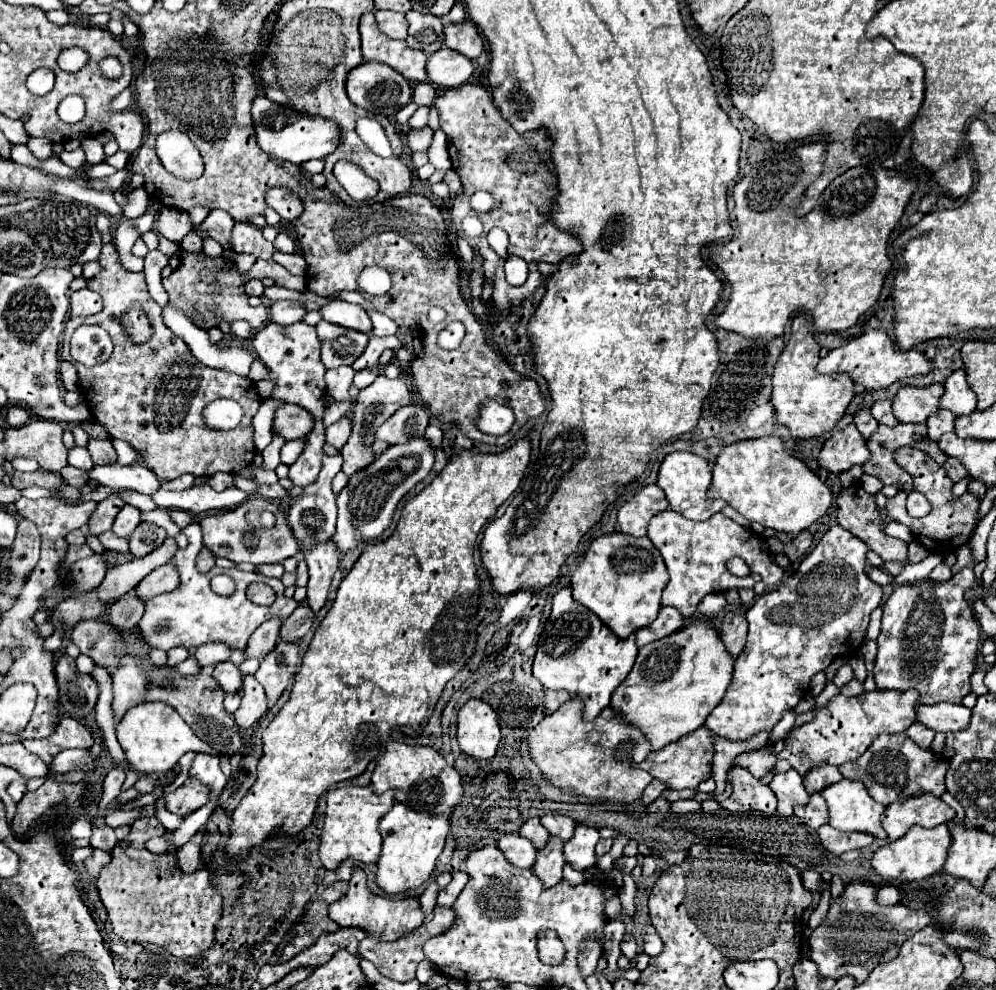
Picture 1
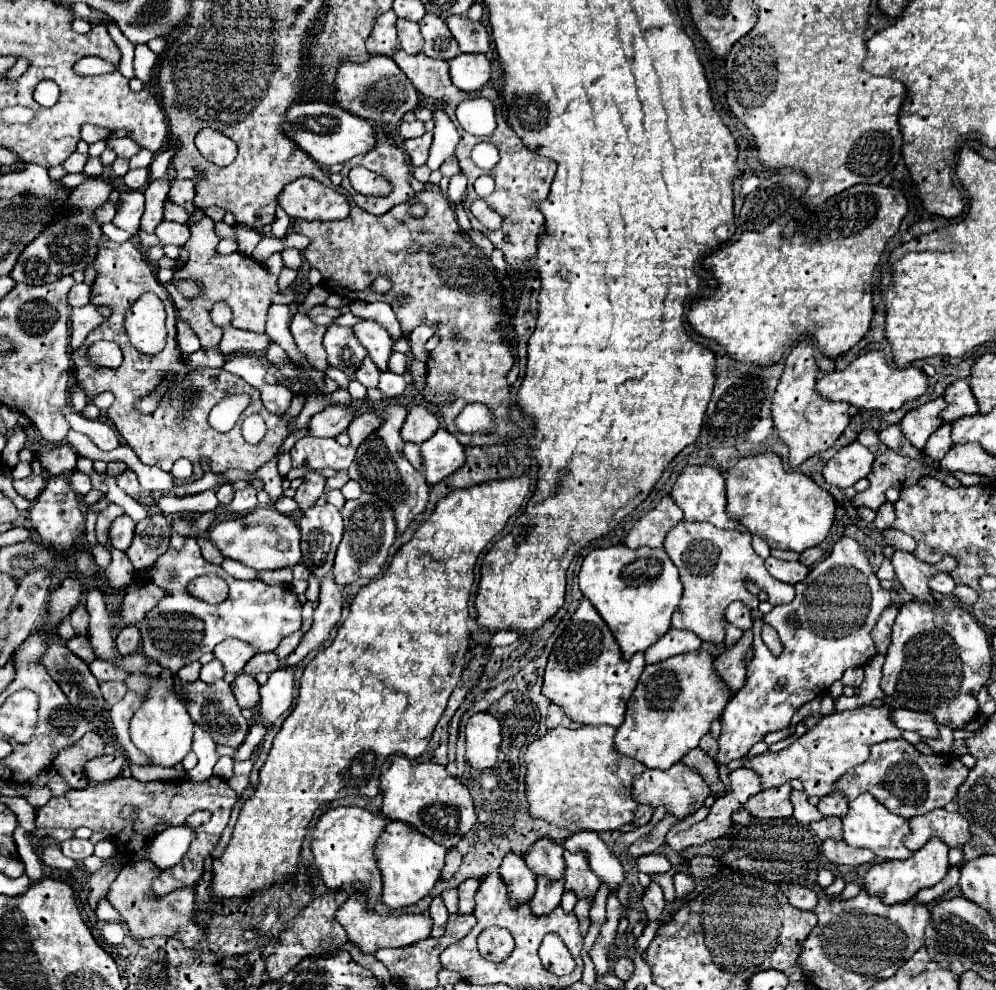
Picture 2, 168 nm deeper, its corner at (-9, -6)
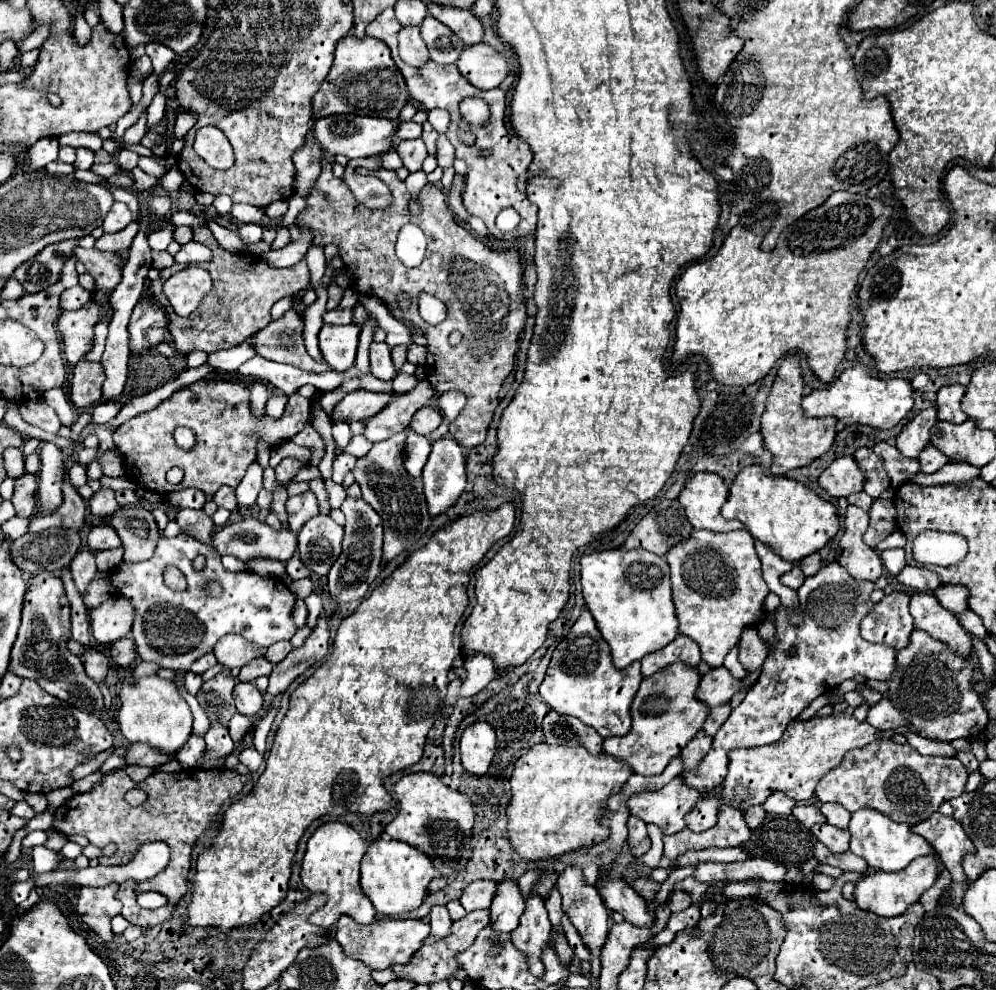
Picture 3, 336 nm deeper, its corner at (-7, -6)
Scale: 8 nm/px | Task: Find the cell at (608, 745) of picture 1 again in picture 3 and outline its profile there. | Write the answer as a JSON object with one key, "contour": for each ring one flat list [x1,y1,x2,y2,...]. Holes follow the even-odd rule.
{"contour":[[538,743,534,745,526,755,522,755,512,771,510,777,510,801,506,809,508,825,506,825,506,835,512,845,512,849,526,861,542,861,542,859,552,859,560,857,568,851,576,851,582,847,592,847,608,837,608,829,598,823,598,817,606,813,604,801,612,795,616,795,622,785,628,781,632,775,630,767,626,763,602,753,602,755,590,755,584,747,564,747,564,745,548,745,548,743]]}

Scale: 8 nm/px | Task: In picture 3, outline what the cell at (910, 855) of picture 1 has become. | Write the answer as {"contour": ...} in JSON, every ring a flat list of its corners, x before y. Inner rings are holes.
{"contour":[[930,855,928,857,918,857,914,859,906,869,898,873,884,873,884,871,874,871,868,873,860,883,854,887,854,903,862,911,872,911,878,917,896,917,902,915,912,903,920,899,920,895,930,889,936,881,936,859]]}

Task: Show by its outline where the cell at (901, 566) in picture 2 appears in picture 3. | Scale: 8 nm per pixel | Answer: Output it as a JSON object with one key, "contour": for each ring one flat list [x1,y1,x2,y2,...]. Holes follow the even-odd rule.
{"contour":[[914,593,910,601,910,615,914,619,916,629,928,631,934,639,946,643,950,649,958,651,962,657,972,655,970,635,962,629,956,615,946,611,934,595,930,593]]}

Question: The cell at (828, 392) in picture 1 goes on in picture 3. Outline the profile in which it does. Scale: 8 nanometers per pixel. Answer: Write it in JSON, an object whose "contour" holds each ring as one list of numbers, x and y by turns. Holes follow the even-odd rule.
{"contour":[[788,355,782,359,778,375,774,379,774,385,770,389,766,409,760,421,760,433,764,439,764,447,772,453,772,475,784,475,790,469,806,467,814,459,822,457,834,443,834,425,836,419,826,417,826,419,808,419,802,411,802,371,800,371,800,357,798,355]]}

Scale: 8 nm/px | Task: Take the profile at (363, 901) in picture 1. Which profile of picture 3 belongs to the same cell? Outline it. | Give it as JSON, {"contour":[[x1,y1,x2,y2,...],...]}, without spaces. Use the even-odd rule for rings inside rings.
{"contour":[[342,915,336,923,336,941,346,955,362,961,370,969,388,969,396,963,410,963,412,955,422,947,422,941,430,935,430,925,422,919,376,919,372,925,358,925,354,919]]}

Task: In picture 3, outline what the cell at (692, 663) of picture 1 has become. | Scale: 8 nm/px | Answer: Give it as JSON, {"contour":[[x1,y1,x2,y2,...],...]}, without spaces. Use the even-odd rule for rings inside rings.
{"contour":[[674,663,642,679,632,701,632,729,624,737,606,737,602,749,624,761,638,775,652,777,662,773,670,759,680,755,686,743,702,729,708,715,708,707,696,699,698,681,698,669,690,669,684,663]]}

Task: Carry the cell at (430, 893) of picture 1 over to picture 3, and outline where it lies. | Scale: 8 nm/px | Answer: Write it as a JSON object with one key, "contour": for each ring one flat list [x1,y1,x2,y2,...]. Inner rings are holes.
{"contour":[[434,907,430,911,430,927,432,927,432,931,430,931,430,935,428,935,428,939,424,943,430,945,430,943,436,943,436,941,444,939,446,935,450,935,450,925,452,925,452,919,448,915,448,909,446,907]]}

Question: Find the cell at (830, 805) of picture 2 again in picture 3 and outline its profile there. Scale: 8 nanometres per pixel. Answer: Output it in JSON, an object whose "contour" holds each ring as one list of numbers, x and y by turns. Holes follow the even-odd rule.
{"contour":[[824,803,824,805,820,807,820,811,824,813,824,817,826,817,826,821,828,821,830,825,840,827,840,829,846,829,846,827,848,827,850,813,848,813,842,805,838,805,838,803]]}

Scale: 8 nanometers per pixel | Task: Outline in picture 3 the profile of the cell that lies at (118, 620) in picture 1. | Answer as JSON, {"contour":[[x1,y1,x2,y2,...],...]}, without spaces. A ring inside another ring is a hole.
{"contour":[[120,639,116,643,110,645,110,657,112,657,112,663,118,665,118,667,128,667,136,661,136,645,134,645,134,639]]}

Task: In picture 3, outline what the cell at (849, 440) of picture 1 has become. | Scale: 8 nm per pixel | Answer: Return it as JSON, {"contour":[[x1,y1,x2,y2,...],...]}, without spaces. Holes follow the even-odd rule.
{"contour":[[846,455,838,457,828,469,822,471,818,485,832,497,848,497,852,493,860,493,864,487,864,473,858,469,856,461]]}

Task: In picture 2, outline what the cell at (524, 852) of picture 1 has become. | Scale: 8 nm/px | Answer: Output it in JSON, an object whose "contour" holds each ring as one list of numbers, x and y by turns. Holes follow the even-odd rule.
{"contour":[[508,853,498,867,498,873,508,885,512,905,520,905,532,899,536,891,536,875,532,875,532,869,526,865,522,855]]}

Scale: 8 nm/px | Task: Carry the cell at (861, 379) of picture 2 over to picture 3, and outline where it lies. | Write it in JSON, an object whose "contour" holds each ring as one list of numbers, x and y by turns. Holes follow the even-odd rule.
{"contour":[[862,365,846,369,840,377,830,383,828,389,816,389,802,399,804,415,808,417,834,417,844,425,868,425,872,429,892,429,896,427,912,409,912,387,906,379,876,379]]}

